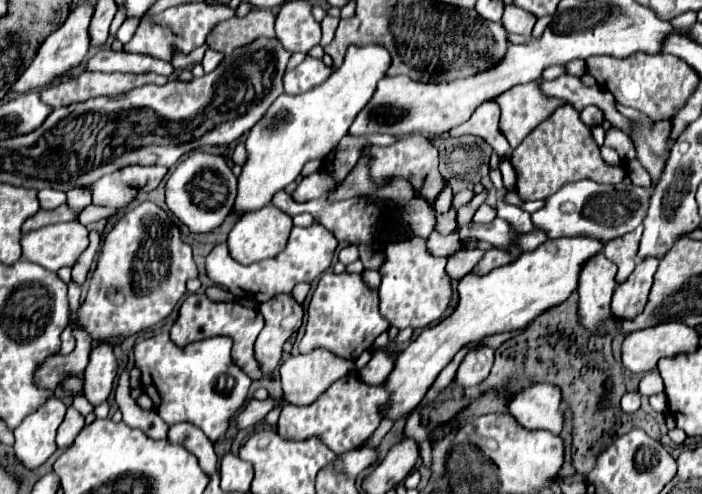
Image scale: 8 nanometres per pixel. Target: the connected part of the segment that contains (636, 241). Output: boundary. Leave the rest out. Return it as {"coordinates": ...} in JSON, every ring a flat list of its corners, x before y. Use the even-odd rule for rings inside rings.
{"coordinates":[[640,225,634,231,606,243,604,257,618,265,618,275,616,275,618,283,626,281,626,277,634,271,634,265,636,265,634,259,638,253,643,229,643,225]]}

